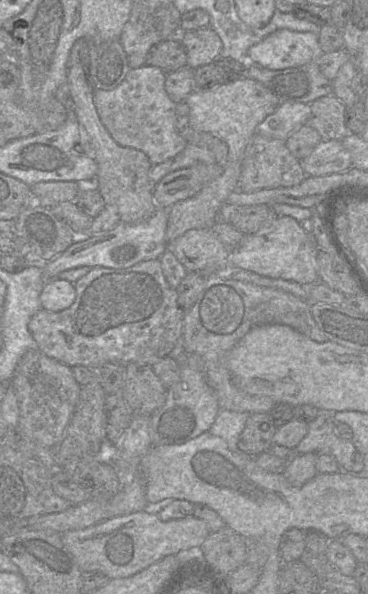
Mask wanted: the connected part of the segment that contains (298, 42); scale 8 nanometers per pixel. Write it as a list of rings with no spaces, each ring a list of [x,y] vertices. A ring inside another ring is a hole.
[[[289,29],[274,31],[248,50],[250,63],[270,70],[315,62],[322,54],[317,34]]]

